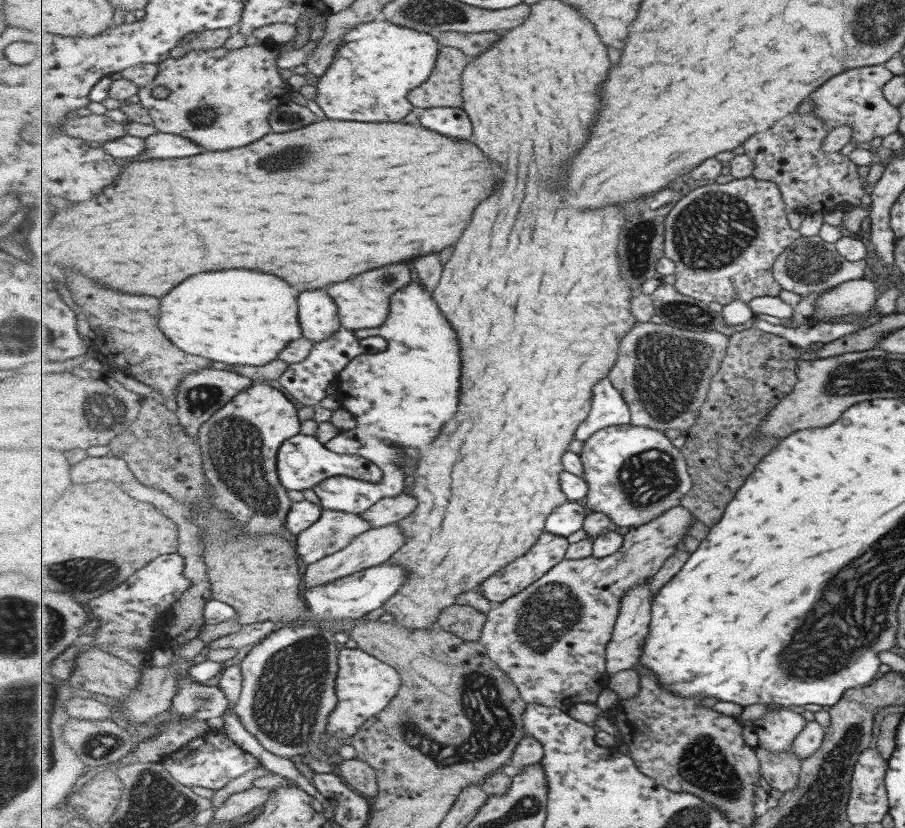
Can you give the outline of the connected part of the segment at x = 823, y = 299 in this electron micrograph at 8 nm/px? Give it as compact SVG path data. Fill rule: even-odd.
M865 279L848 280L817 296L813 311L823 317L839 319L843 315L867 314L875 302L873 282Z

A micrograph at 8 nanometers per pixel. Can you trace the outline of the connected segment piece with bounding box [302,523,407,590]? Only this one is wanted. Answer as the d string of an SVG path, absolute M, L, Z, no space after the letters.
M393 523L379 528L373 527L355 537L347 548L343 548L343 550L335 554L330 554L306 566L302 590L309 589L309 587L315 585L327 584L335 579L348 577L367 568L381 566L383 563L387 563L395 553L398 553L405 544L407 544L407 538L405 538L405 534L403 534L399 524Z

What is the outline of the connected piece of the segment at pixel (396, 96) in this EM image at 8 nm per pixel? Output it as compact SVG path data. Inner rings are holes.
M391 21L359 24L343 36L331 72L318 78L314 100L333 120L399 122L415 110L407 96L429 80L442 47L435 34Z

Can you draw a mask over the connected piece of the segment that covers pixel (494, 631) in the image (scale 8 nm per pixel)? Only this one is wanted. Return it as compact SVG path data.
M675 506L637 529L623 531L623 546L615 554L606 558L595 558L593 555L577 560L566 558L522 593L489 611L479 641L487 647L491 659L515 682L525 703L567 710L580 703L598 704L600 695L608 686L607 646L614 637L623 597L631 587L653 580L663 565L678 552L689 526L695 525L695 521L695 514L689 508Z

